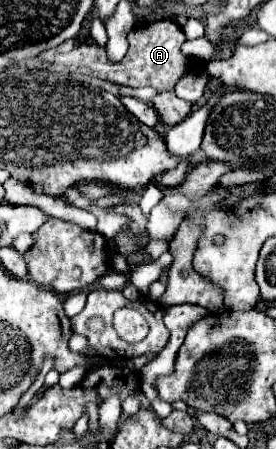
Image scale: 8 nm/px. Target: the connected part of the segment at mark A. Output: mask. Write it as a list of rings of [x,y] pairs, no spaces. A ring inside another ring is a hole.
[[[160,19],[160,21],[154,21],[154,23],[144,23],[144,25],[130,31],[130,35],[128,35],[130,49],[128,49],[126,57],[118,63],[108,59],[106,47],[100,47],[90,39],[80,41],[70,51],[56,53],[54,63],[64,67],[68,73],[74,73],[74,75],[80,75],[80,77],[86,77],[86,79],[110,81],[110,83],[128,85],[128,87],[134,87],[134,89],[136,87],[154,87],[158,91],[158,95],[152,99],[152,107],[156,109],[160,121],[164,125],[172,127],[180,121],[184,121],[192,111],[192,103],[184,101],[184,99],[178,99],[178,95],[174,93],[176,83],[184,75],[202,69],[196,59],[182,53],[180,47],[182,47],[184,41],[186,41],[186,37],[184,37],[182,29],[178,27],[178,23],[174,23],[170,19]]]

